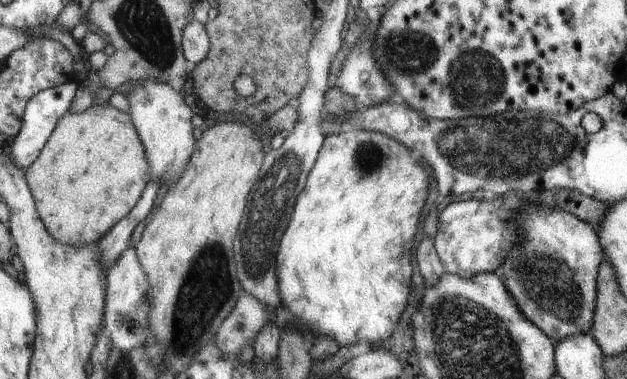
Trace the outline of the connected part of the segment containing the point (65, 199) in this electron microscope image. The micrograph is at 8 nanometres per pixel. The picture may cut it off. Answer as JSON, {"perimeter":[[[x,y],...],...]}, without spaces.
{"perimeter":[[[107,101],[107,105],[91,105],[81,111],[81,113],[65,112],[61,119],[57,120],[54,131],[50,133],[49,139],[46,141],[45,147],[39,152],[37,159],[29,168],[24,170],[27,185],[34,198],[34,208],[38,211],[38,216],[41,218],[42,223],[46,226],[47,231],[50,232],[51,237],[55,241],[61,241],[63,245],[87,245],[93,241],[99,241],[100,237],[109,232],[111,227],[115,225],[116,221],[125,217],[131,211],[131,208],[137,203],[139,196],[142,195],[143,189],[150,179],[150,161],[146,158],[146,151],[142,145],[141,139],[138,137],[138,131],[131,121],[130,114],[121,111]]]}

